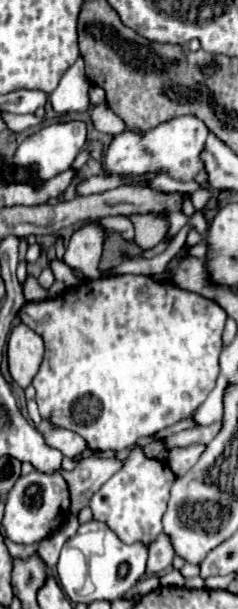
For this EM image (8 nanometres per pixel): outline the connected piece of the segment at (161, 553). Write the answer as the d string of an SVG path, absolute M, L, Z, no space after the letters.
M160 534L156 542L148 548L148 566L146 566L146 576L150 574L162 574L174 558L174 550L170 544L170 538L166 534Z

